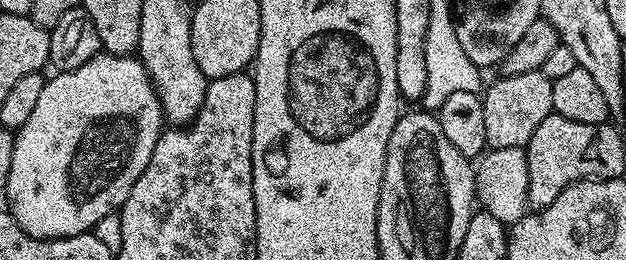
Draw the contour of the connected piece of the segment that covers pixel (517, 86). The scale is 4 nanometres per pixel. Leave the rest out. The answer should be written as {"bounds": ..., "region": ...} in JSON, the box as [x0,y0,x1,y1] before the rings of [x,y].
{"bounds":[481,70,554,149],"region":[[[541,70],[524,72],[520,76],[508,76],[507,78],[499,77],[498,82],[494,82],[485,87],[481,95],[484,104],[484,136],[486,145],[489,149],[516,148],[517,146],[525,147],[526,141],[540,128],[544,119],[552,113],[554,105],[552,104],[552,80],[544,76]]]}

